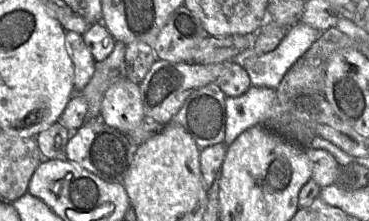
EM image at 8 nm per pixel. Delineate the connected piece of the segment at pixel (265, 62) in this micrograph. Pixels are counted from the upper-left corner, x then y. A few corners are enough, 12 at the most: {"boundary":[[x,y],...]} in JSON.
{"boundary":[[300,20],[272,51],[245,56],[251,85],[276,89],[322,32]]}

